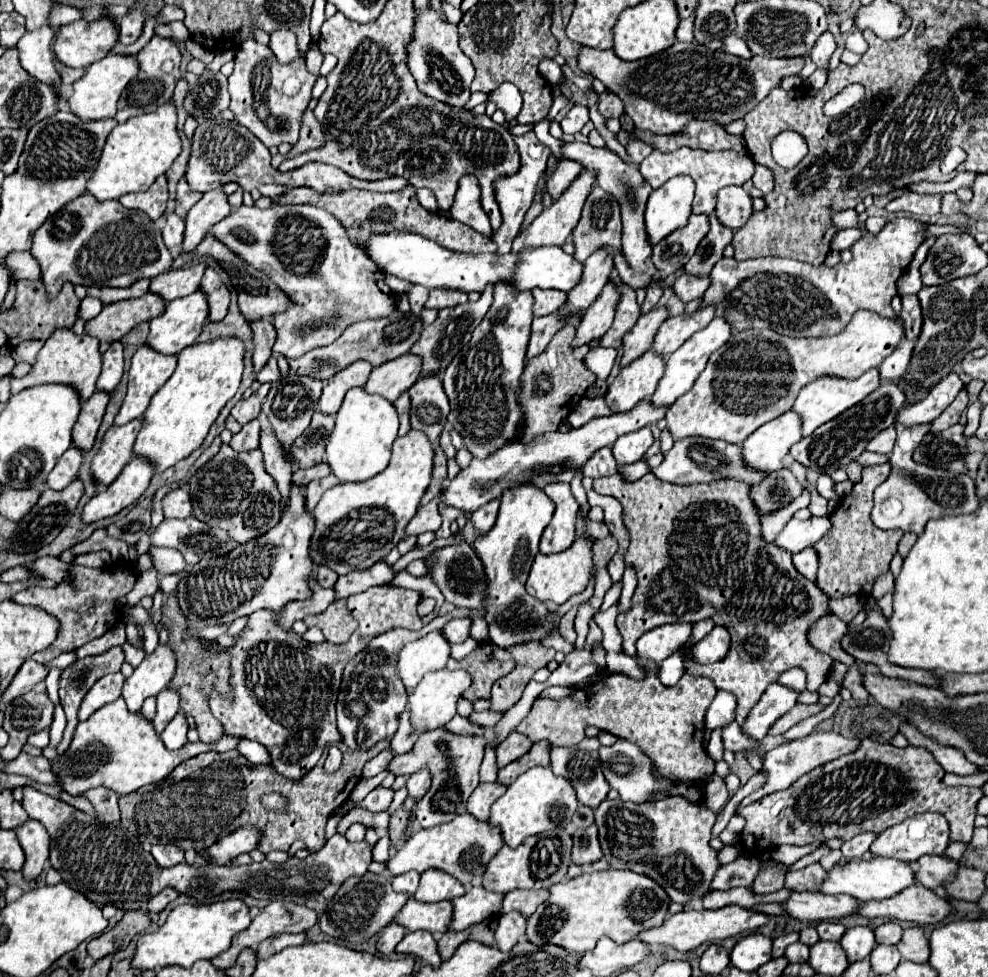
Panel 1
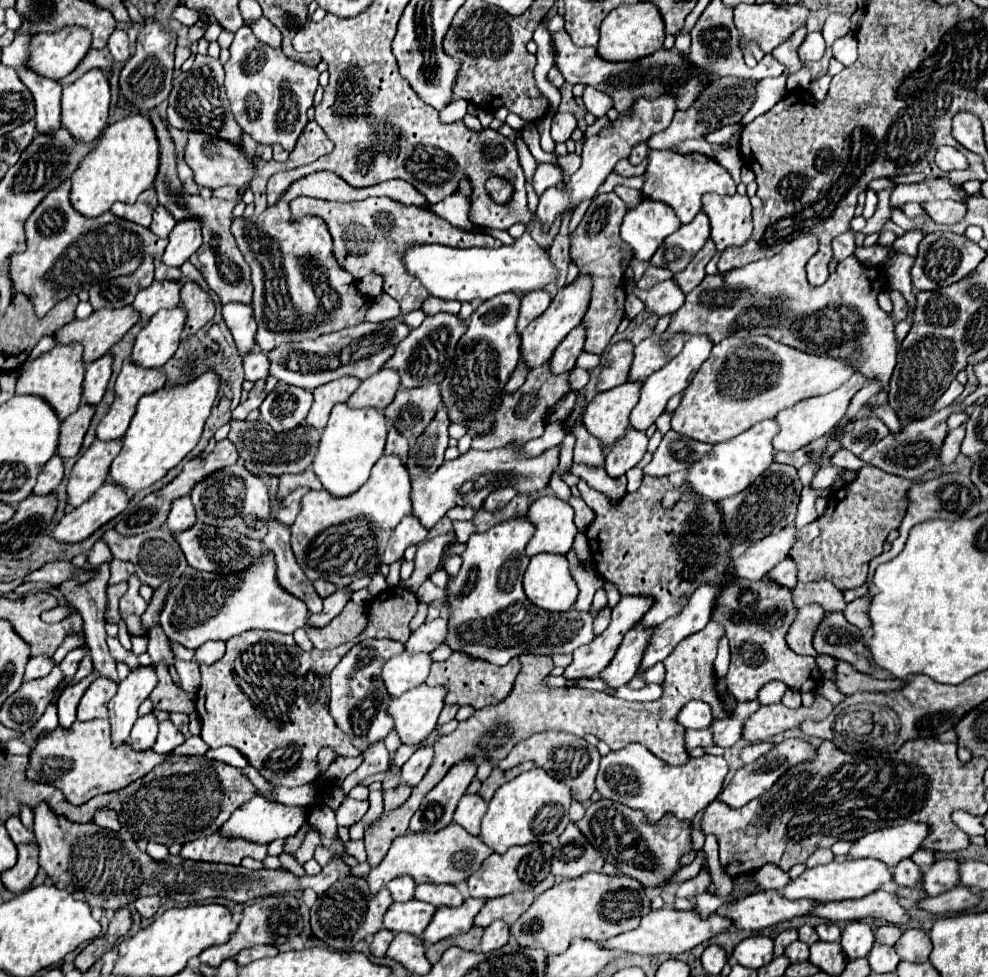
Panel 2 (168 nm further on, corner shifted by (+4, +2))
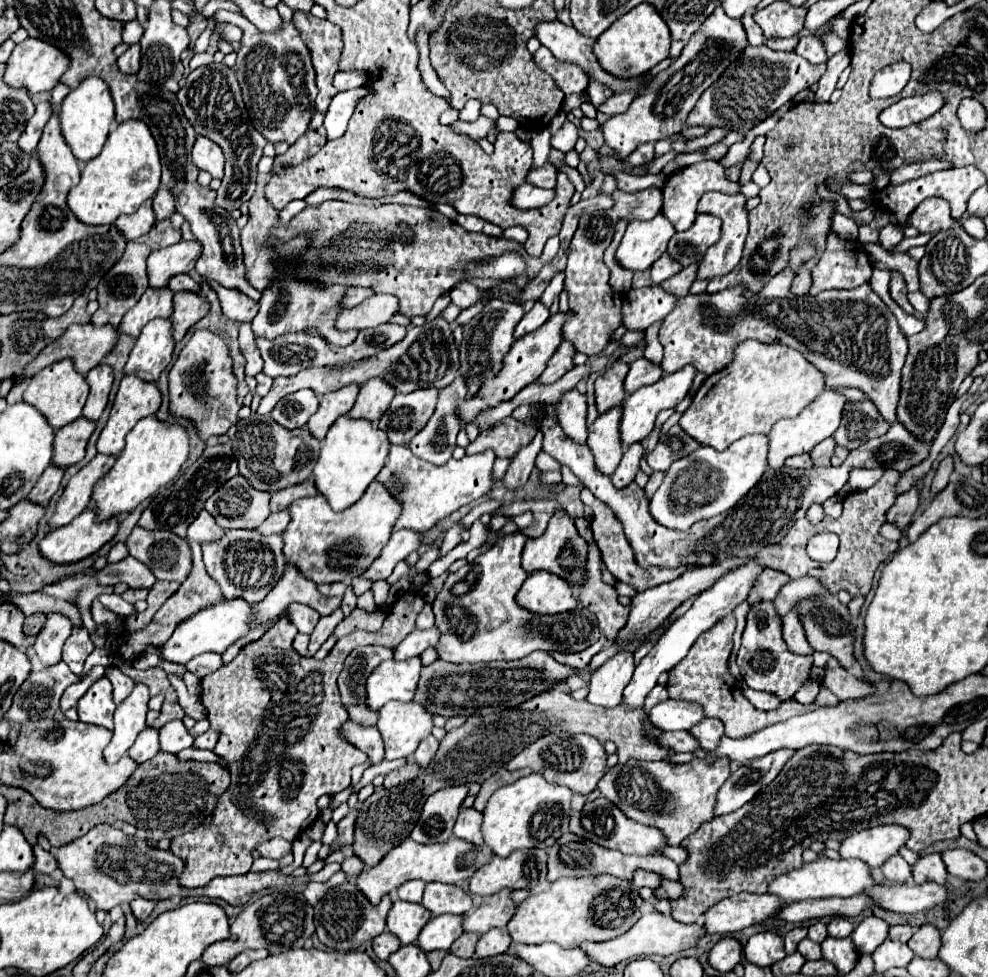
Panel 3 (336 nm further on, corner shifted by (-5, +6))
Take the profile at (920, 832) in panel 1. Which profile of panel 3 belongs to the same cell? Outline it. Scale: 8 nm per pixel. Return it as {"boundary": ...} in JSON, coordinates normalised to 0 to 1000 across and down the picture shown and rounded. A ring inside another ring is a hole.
{"boundary":[[[887,845],[852,860],[848,872],[852,878],[866,878],[881,888],[891,888],[903,874],[909,874],[909,868],[917,864],[919,856],[921,852],[915,845]]]}

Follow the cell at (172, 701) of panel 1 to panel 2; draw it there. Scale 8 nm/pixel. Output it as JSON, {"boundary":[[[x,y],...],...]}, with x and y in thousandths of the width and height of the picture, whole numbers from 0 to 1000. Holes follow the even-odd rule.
{"boundary":[[[157,729],[147,731],[147,733],[139,735],[139,739],[137,739],[135,747],[133,747],[133,753],[131,753],[131,762],[133,762],[137,768],[153,766],[153,764],[157,762],[159,747],[161,747],[161,737],[159,737]]]}

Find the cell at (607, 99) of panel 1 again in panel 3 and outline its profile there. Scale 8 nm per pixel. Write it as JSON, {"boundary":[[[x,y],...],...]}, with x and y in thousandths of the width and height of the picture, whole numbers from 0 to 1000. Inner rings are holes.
{"boundary":[[[597,82],[597,86],[595,86],[595,98],[597,98],[597,104],[601,106],[601,108],[607,108],[613,100],[617,100],[621,94],[613,88],[613,86],[609,86],[609,84],[605,84],[605,82]]]}

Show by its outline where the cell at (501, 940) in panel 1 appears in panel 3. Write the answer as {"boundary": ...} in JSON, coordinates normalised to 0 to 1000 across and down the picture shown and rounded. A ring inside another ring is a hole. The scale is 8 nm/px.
{"boundary":[[[502,950],[502,952],[496,952],[494,956],[488,956],[486,962],[482,964],[482,972],[480,976],[484,981],[494,981],[494,979],[502,979],[502,976],[510,976],[516,968],[518,960],[514,956],[512,950]]]}

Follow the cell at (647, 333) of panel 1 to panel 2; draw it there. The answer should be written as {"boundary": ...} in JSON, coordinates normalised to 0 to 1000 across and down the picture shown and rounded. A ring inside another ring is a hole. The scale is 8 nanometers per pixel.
{"boundary":[[[627,348],[616,356],[614,373],[606,385],[604,399],[616,399],[631,391],[635,391],[635,383],[639,379],[639,366],[641,366],[641,350],[639,348]]]}

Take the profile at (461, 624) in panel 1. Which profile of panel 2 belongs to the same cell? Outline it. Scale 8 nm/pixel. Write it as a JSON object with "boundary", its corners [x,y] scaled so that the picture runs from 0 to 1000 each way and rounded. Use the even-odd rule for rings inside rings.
{"boundary":[[[444,631],[438,637],[426,639],[410,657],[410,665],[416,669],[438,667],[446,657],[450,657],[450,653],[452,653],[452,633]]]}

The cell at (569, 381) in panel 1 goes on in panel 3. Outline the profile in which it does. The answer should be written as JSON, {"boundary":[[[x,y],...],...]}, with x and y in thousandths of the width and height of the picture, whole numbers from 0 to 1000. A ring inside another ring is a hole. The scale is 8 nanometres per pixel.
{"boundary":[[[538,420],[534,434],[526,434],[520,428],[512,428],[494,440],[488,440],[486,446],[480,452],[476,452],[472,465],[478,467],[496,459],[504,469],[518,469],[528,456],[534,456],[545,442],[540,434],[540,424],[543,420]]]}

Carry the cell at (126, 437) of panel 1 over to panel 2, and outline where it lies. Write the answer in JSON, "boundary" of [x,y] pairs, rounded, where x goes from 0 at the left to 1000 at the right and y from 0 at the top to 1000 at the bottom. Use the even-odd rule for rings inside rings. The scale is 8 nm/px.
{"boundary":[[[124,448],[112,450],[112,452],[100,452],[96,450],[90,461],[76,473],[74,483],[70,487],[68,495],[68,514],[70,520],[76,520],[90,512],[100,497],[106,495],[110,477],[114,469],[122,463],[124,459]]]}

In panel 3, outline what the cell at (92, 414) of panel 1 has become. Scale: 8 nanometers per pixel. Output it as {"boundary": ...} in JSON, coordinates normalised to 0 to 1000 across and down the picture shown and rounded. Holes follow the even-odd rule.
{"boundary":[[[79,428],[79,430],[71,432],[69,436],[57,440],[53,475],[69,479],[69,477],[81,473],[85,469],[87,454],[89,454],[89,448],[95,442],[95,438],[97,438],[95,432],[91,432],[87,428]]]}

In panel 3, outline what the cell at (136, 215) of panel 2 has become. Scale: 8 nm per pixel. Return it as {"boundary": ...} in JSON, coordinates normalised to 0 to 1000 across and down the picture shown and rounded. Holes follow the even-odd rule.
{"boundary":[[[148,205],[136,219],[132,221],[121,221],[115,231],[126,240],[126,244],[130,246],[138,246],[142,242],[146,242],[154,229],[158,227],[156,217],[154,217],[154,205]]]}

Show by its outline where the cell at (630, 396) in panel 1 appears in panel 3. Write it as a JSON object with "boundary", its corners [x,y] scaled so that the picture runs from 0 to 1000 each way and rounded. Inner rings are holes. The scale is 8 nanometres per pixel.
{"boundary":[[[619,418],[617,422],[603,428],[603,432],[595,438],[595,459],[601,465],[601,477],[607,485],[617,487],[632,465],[628,454],[628,424],[630,418]]]}

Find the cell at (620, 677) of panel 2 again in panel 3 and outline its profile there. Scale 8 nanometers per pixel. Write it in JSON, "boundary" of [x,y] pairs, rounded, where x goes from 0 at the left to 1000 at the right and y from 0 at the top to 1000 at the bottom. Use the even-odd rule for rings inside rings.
{"boundary":[[[638,667],[619,671],[611,682],[601,686],[597,694],[597,706],[593,716],[601,723],[621,725],[630,719],[630,706],[638,698],[642,688],[642,676]]]}

